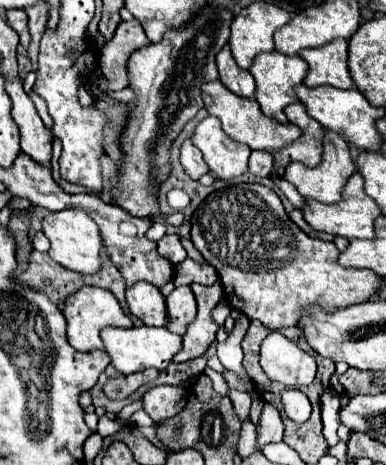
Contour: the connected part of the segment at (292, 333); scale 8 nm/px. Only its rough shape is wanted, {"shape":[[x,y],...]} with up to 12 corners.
{"shape":[[297,326],[285,328],[289,340],[297,342],[301,350],[311,350]]}

